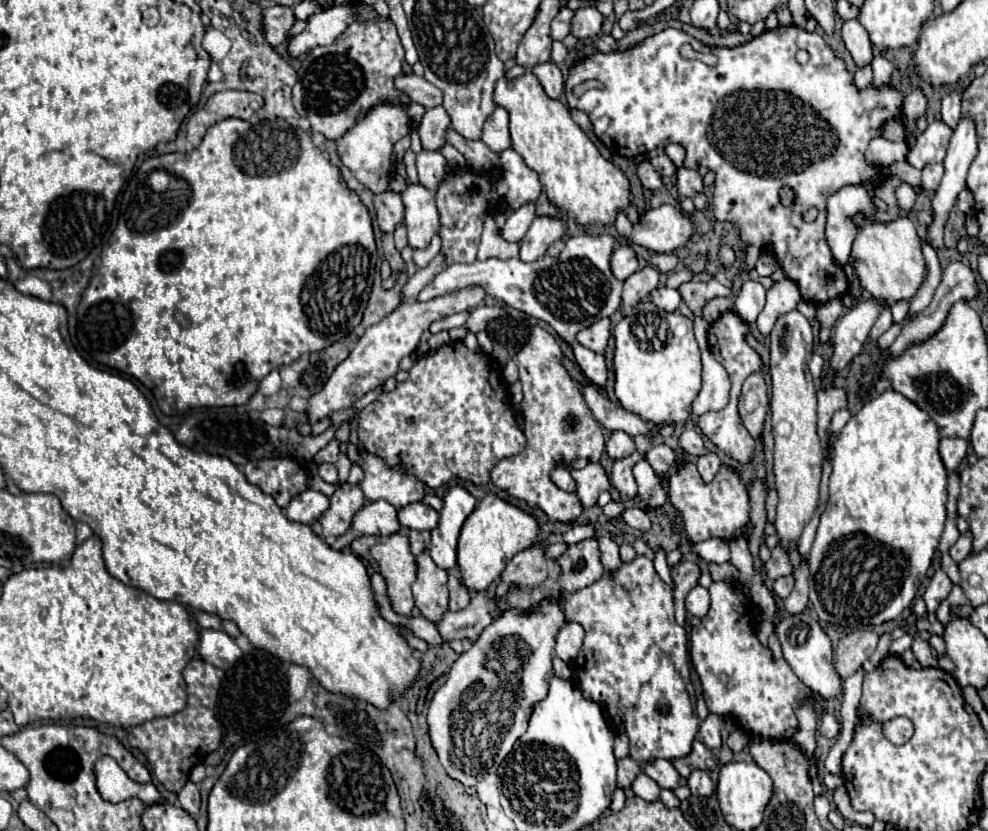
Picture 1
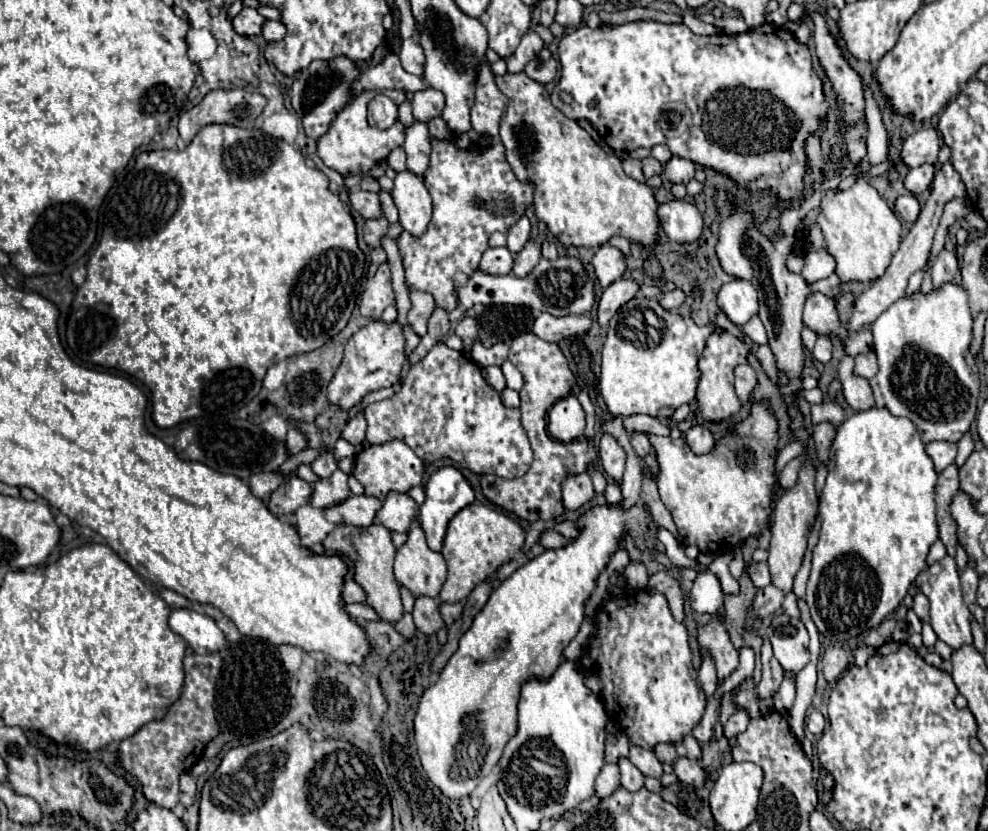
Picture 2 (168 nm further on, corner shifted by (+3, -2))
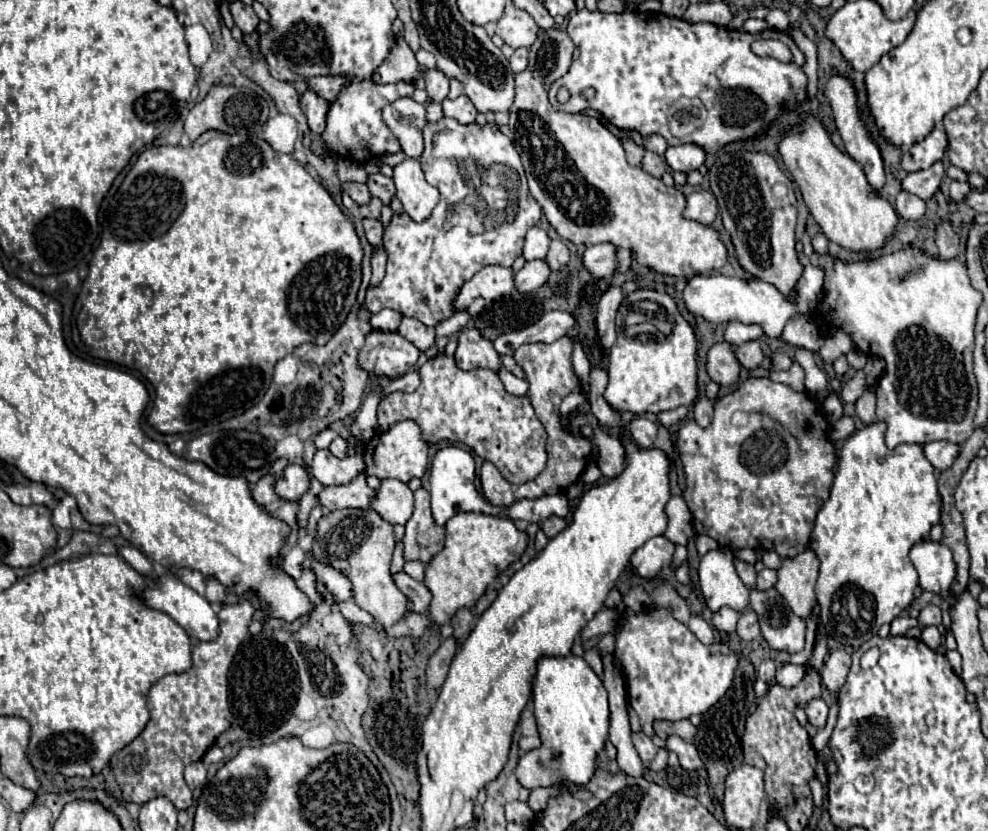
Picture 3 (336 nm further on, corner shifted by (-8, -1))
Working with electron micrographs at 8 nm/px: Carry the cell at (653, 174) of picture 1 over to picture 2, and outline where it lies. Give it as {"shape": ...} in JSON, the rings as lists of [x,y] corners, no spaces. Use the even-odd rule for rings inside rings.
{"shape":[[[626,158],[626,160],[622,162],[622,168],[624,168],[624,172],[626,172],[630,178],[634,178],[634,180],[638,180],[638,182],[646,182],[646,178],[644,178],[644,174],[642,174],[642,164],[640,164],[640,160]]]}

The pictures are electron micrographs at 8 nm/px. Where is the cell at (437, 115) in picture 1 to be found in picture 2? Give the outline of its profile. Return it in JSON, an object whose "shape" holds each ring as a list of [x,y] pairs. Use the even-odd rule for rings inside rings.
{"shape":[[[424,88],[412,96],[412,114],[420,122],[440,116],[444,110],[444,94],[434,88]]]}

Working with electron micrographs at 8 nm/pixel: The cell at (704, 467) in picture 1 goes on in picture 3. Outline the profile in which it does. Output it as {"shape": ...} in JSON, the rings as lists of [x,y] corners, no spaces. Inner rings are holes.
{"shape":[[[699,397],[693,407],[693,419],[699,427],[709,427],[713,421],[713,403],[707,397]]]}

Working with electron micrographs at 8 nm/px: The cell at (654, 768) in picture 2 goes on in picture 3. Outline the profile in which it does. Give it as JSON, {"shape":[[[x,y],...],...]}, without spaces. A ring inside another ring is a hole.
{"shape":[[[643,731],[633,733],[633,745],[635,745],[639,757],[643,759],[643,763],[651,763],[651,761],[655,759],[657,751],[659,751],[659,749],[653,745],[653,741],[651,741],[647,735],[643,735]]]}

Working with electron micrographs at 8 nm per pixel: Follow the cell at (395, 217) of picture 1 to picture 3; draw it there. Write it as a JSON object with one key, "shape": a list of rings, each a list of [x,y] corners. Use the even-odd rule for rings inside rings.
{"shape":[[[343,183],[343,191],[349,193],[349,197],[361,207],[361,205],[367,205],[371,201],[371,193],[367,189],[367,185],[363,183]]]}

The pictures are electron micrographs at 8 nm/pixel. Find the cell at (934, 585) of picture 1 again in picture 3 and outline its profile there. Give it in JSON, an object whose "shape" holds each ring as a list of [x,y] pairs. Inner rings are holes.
{"shape":[[[927,605],[925,609],[921,609],[917,621],[921,625],[927,625],[927,627],[929,625],[941,625],[941,611],[939,611],[939,607],[937,605]]]}

